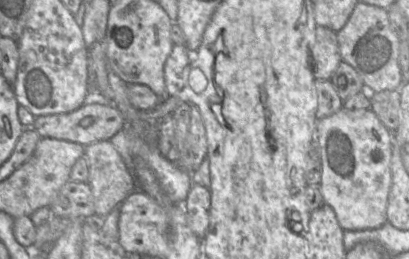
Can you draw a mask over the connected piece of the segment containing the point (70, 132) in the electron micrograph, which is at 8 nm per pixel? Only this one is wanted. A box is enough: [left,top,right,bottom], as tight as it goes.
[33,102,126,146]

